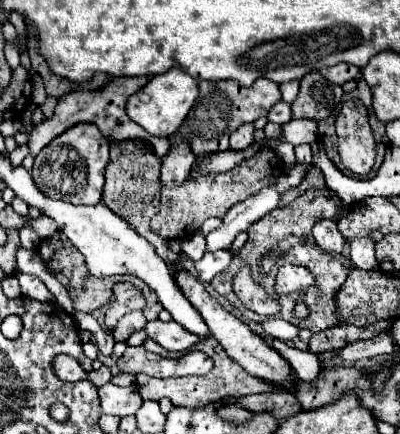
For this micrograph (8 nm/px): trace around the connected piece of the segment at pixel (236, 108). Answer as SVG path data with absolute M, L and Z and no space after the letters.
M257 79L251 87L243 87L237 81L199 81L199 103L193 105L179 133L191 143L195 155L215 153L229 149L229 135L243 123L253 123L265 117L273 103L281 101L279 85L269 79Z

